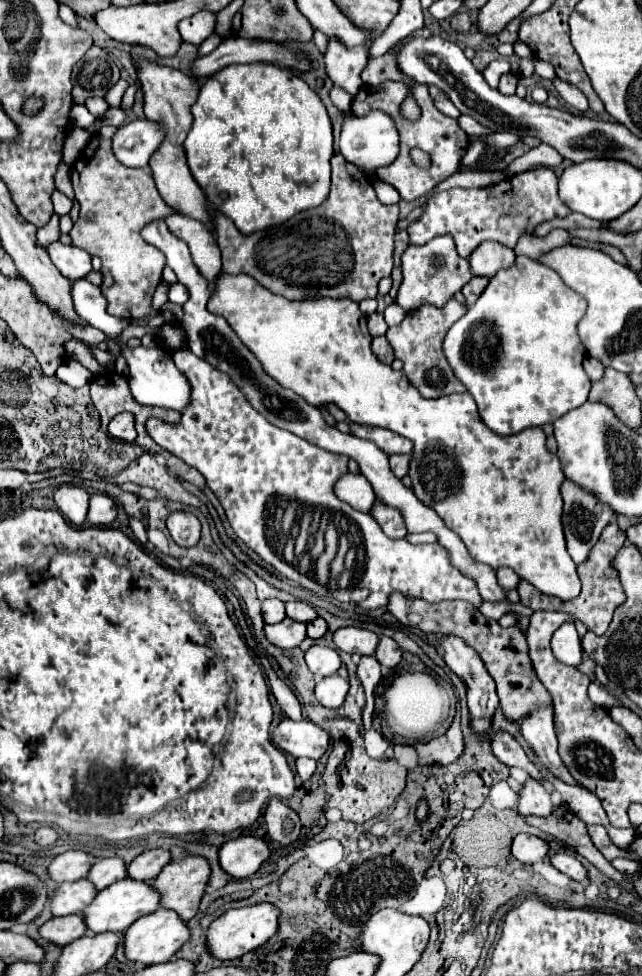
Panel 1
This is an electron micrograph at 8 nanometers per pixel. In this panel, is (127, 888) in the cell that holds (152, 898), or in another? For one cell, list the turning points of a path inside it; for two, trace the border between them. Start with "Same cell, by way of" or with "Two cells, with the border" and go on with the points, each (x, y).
Same cell, by way of (140, 892)

